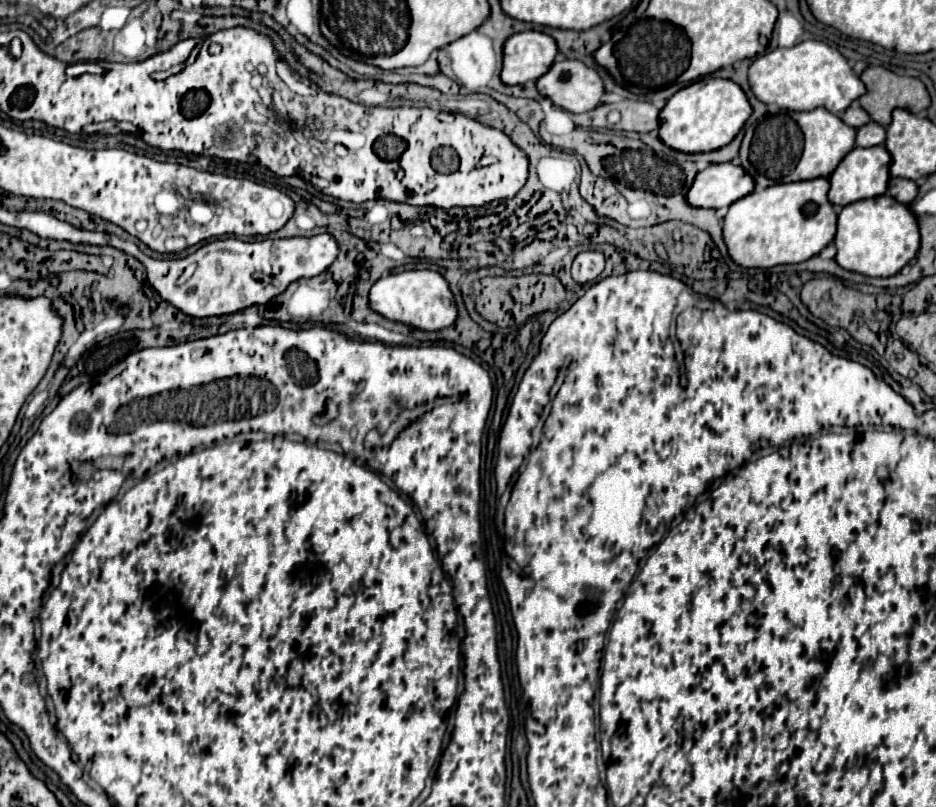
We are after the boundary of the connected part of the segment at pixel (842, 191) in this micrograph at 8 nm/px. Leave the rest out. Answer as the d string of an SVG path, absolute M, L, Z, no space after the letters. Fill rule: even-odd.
M873 146L873 148L853 148L835 168L835 172L829 178L829 202L847 206L851 202L863 200L863 198L875 198L881 196L887 190L887 180L889 180L889 152L883 146Z

